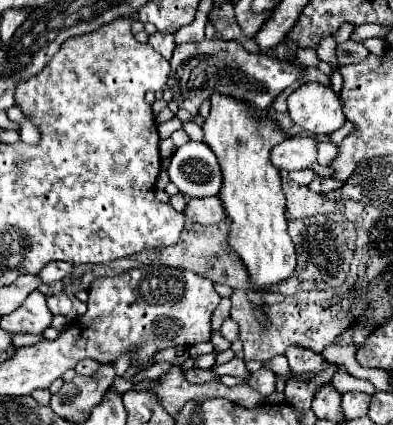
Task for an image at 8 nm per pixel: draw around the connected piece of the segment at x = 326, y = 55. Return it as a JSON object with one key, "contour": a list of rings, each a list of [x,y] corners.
{"contour":[[[323,37],[319,47],[317,47],[317,55],[321,61],[327,61],[333,69],[339,69],[337,65],[337,57],[335,57],[335,39],[333,37]]]}

